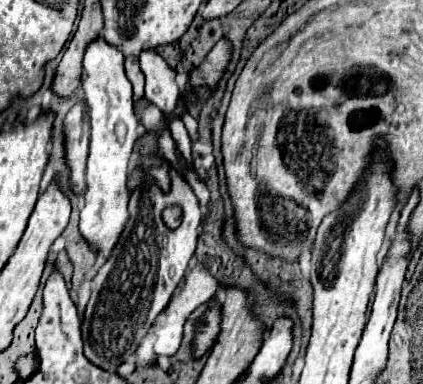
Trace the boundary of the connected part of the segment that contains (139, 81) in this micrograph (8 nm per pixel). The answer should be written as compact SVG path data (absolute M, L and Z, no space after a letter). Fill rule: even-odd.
M130 56L125 60L125 72L133 87L133 101L144 96L145 76L139 66L139 57Z

